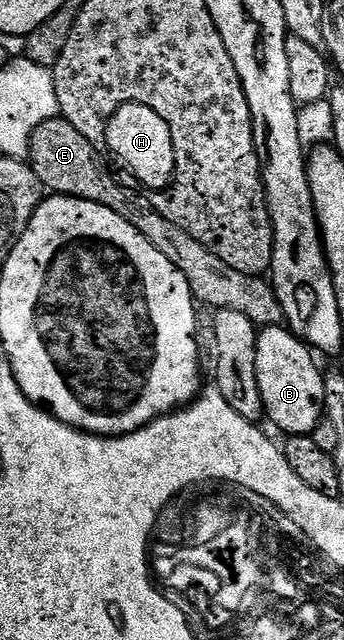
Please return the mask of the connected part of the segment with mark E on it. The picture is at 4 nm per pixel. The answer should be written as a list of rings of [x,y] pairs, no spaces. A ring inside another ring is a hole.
[[[58,116],[43,121],[33,131],[29,164],[44,190],[60,197],[76,197],[89,203],[101,203],[101,207],[117,211],[117,215],[137,227],[137,231],[141,231],[141,235],[145,235],[145,239],[149,239],[149,243],[153,243],[153,247],[157,247],[157,251],[161,251],[161,255],[165,255],[169,263],[173,263],[173,267],[185,275],[191,293],[200,306],[208,305],[211,311],[241,311],[241,315],[248,317],[256,327],[284,324],[281,305],[266,276],[250,277],[241,271],[233,271],[229,263],[221,263],[221,259],[197,243],[193,235],[169,223],[169,219],[165,219],[152,207],[150,200],[138,201],[133,194],[126,193],[107,170],[99,152],[96,145],[89,143],[89,139],[85,139],[85,135],[73,127],[73,123]]]

